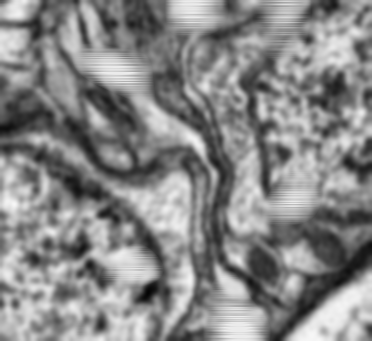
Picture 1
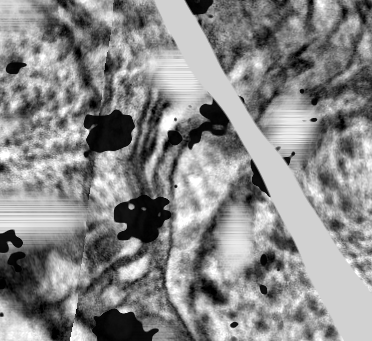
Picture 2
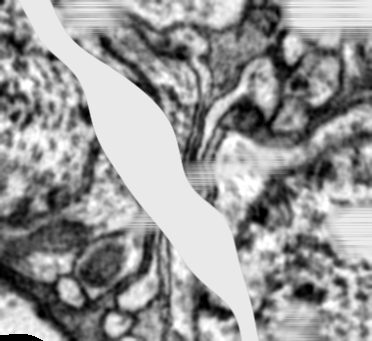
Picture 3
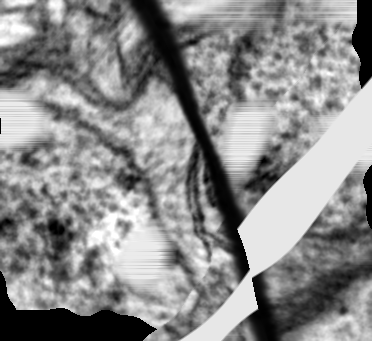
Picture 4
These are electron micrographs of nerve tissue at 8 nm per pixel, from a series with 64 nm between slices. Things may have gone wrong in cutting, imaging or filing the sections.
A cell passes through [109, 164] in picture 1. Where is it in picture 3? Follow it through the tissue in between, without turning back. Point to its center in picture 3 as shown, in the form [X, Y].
[292, 118]

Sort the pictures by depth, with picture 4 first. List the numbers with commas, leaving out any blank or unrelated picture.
4, 3, 2, 1

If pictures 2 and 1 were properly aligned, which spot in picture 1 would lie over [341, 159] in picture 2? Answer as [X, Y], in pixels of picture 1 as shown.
[35, 187]

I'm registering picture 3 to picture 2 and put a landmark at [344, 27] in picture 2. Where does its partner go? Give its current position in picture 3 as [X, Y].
[325, 43]

